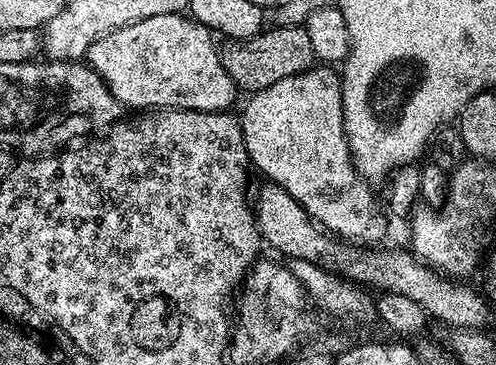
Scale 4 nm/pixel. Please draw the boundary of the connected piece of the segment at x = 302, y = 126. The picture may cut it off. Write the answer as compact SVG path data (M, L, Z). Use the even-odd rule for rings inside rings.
M317 64L314 65L312 68L308 70L304 70L301 74L296 74L295 76L287 76L287 80L279 80L279 84L271 84L271 88L265 88L263 90L260 90L258 94L249 94L247 100L249 100L249 103L245 106L245 111L242 112L242 114L239 114L239 121L241 123L241 131L243 132L243 140L245 141L245 147L247 148L247 152L249 153L249 161L252 163L252 165L255 167L256 173L257 170L261 174L266 174L268 181L272 183L272 185L278 186L279 188L283 188L286 192L288 192L292 198L295 199L298 204L302 206L302 208L305 209L306 212L309 213L309 217L313 219L314 222L317 223L318 226L321 227L322 230L330 233L335 238L340 238L341 241L350 243L355 246L359 246L362 248L373 248L376 247L378 244L376 242L381 242L385 238L385 218L386 215L383 213L381 215L381 210L379 207L377 207L377 198L375 195L373 195L374 187L370 185L370 183L366 182L364 178L361 177L361 173L357 171L355 168L355 164L353 163L353 154L351 151L349 151L349 145L347 144L347 136L345 135L345 121L343 120L343 96L341 95L341 75L338 73L336 69L332 65L329 64Z

